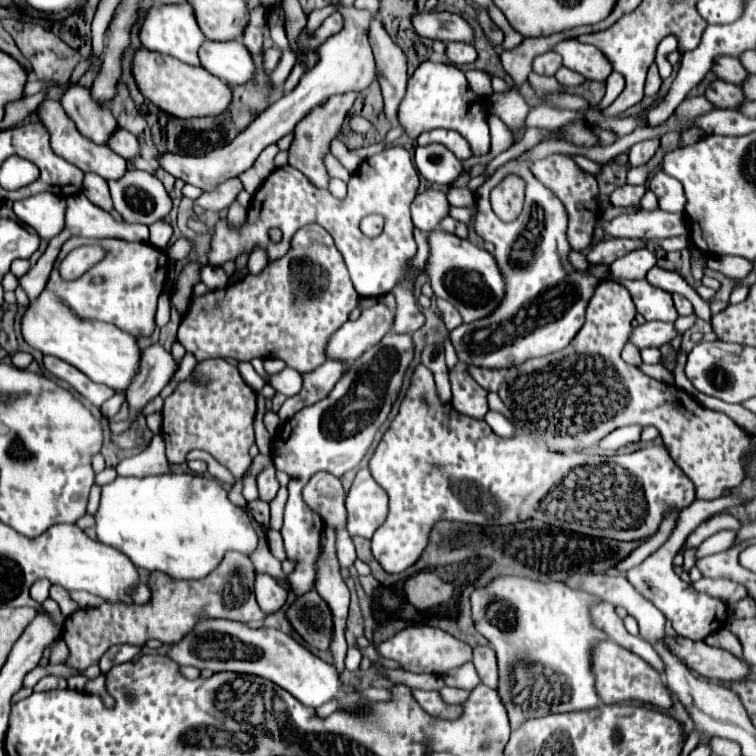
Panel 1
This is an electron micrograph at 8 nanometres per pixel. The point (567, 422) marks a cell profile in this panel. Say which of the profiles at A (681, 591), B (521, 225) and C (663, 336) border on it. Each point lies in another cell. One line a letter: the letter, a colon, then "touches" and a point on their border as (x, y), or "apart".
A: touches (713, 498)
B: touches (547, 354)
C: touches (629, 334)

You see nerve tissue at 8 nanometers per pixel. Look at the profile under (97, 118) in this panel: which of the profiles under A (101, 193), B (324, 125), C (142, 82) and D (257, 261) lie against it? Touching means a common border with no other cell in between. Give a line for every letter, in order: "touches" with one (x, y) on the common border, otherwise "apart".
A: apart
B: apart
C: apart
D: apart

